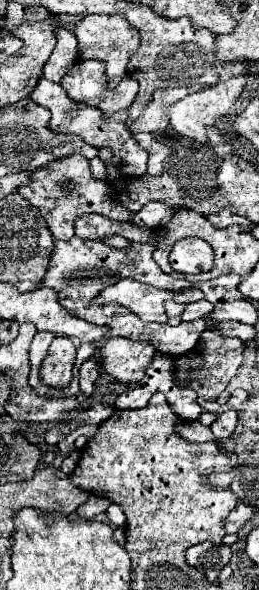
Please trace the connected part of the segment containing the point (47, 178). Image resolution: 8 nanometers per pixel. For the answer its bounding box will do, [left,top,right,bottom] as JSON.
[17,155,131,241]

